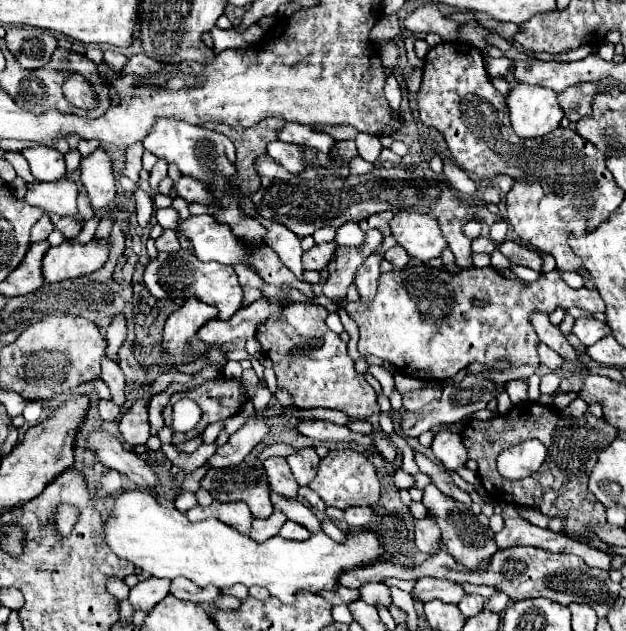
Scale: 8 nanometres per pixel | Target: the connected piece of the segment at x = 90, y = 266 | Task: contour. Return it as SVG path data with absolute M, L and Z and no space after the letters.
M65 239L61 245L51 247L43 259L43 277L47 283L75 279L103 267L111 251L107 239L79 243L77 239Z

